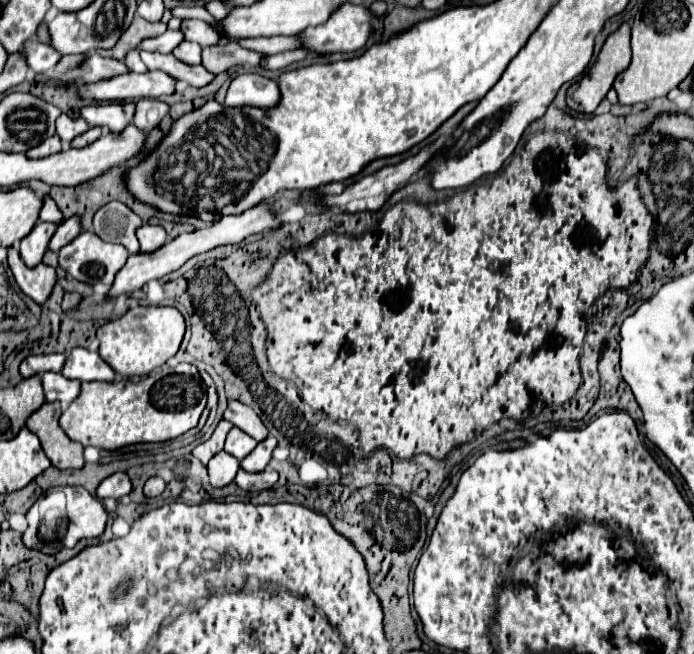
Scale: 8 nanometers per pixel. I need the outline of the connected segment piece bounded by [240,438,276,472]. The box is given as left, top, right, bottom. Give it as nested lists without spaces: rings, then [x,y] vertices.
[[[266,438],[262,440],[242,462],[240,466],[246,470],[246,472],[260,472],[268,466],[270,458],[272,458],[272,450],[276,448],[276,438]]]

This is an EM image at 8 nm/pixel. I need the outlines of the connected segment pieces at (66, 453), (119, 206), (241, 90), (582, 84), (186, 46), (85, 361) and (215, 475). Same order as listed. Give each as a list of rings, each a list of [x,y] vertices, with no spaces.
[[[46,402],[36,412],[30,414],[26,426],[32,430],[42,444],[44,454],[50,458],[52,466],[60,470],[68,468],[82,468],[84,448],[78,442],[72,442],[58,424],[62,408],[58,402]]]
[[[108,202],[94,214],[94,232],[104,242],[116,242],[128,248],[130,254],[138,252],[136,230],[142,226],[142,220],[122,202]]]
[[[240,74],[230,82],[224,106],[276,106],[278,100],[278,84],[274,80],[268,80],[260,74]]]
[[[622,24],[614,34],[610,34],[596,58],[596,62],[582,74],[582,78],[578,82],[574,82],[568,92],[566,92],[566,104],[568,108],[572,108],[574,112],[582,112],[582,114],[592,114],[598,104],[604,100],[606,92],[612,88],[614,78],[618,76],[618,72],[622,72],[624,68],[628,68],[628,62],[632,58],[632,50],[630,50],[630,26]]]
[[[184,40],[182,44],[178,44],[178,46],[174,48],[172,54],[174,54],[178,60],[182,60],[184,64],[200,64],[200,52],[202,52],[200,46],[196,46],[194,42]]]
[[[74,348],[68,354],[62,374],[66,378],[76,378],[82,382],[88,382],[88,380],[112,382],[116,378],[114,370],[96,352],[90,352],[86,348]]]
[[[218,452],[210,462],[208,462],[208,478],[212,488],[224,488],[228,486],[236,472],[238,472],[238,460],[232,458],[228,452]]]

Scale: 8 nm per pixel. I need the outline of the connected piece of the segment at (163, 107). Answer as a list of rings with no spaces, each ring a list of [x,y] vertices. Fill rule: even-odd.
[[[144,98],[136,102],[136,112],[132,124],[140,130],[152,130],[168,114],[168,104],[154,98]]]

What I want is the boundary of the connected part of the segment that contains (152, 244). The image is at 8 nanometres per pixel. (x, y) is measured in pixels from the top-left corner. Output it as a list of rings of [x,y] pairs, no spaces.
[[[144,224],[140,228],[140,252],[154,252],[160,246],[166,244],[166,232],[162,226],[152,226],[152,224]]]

